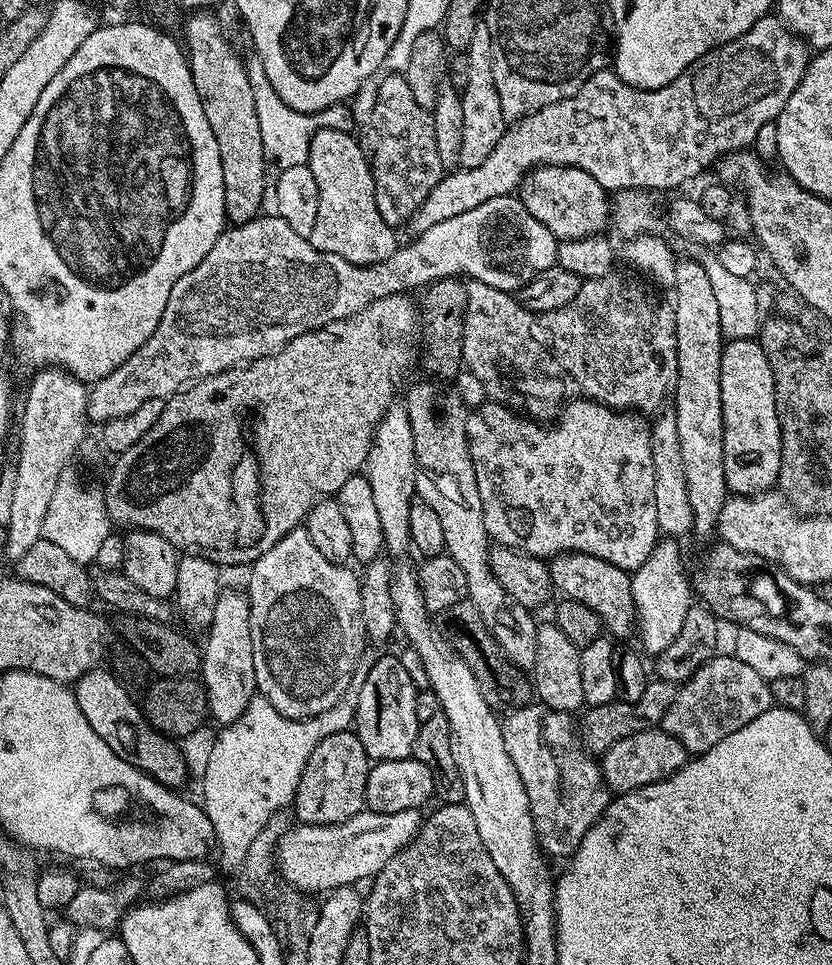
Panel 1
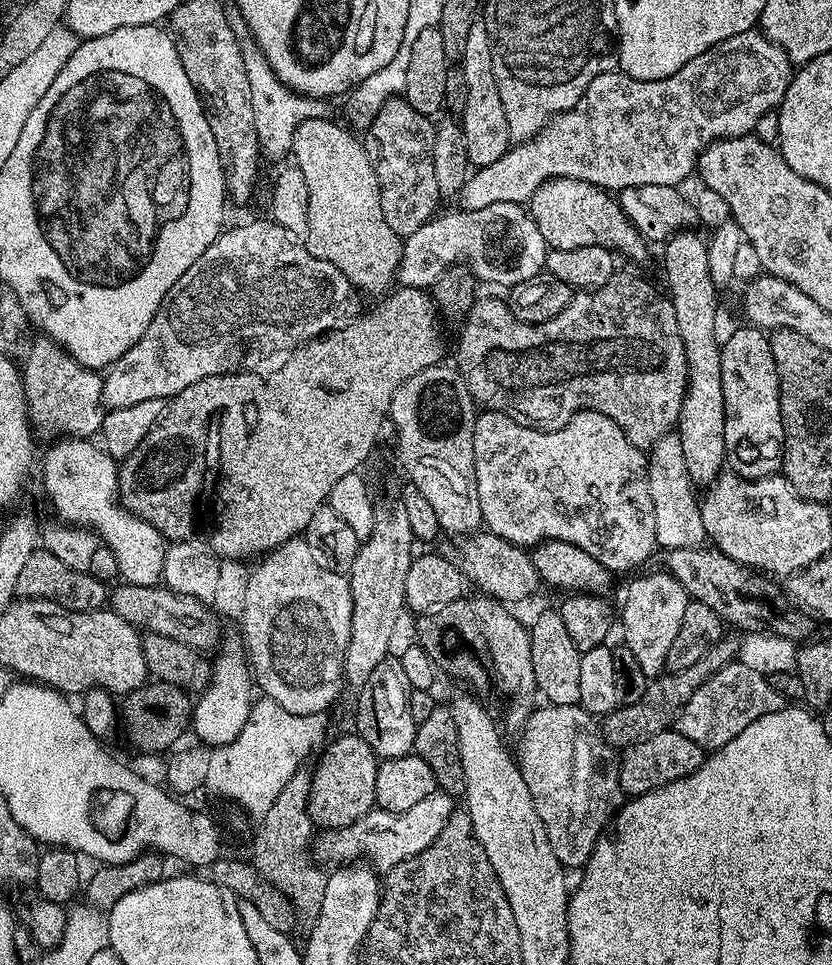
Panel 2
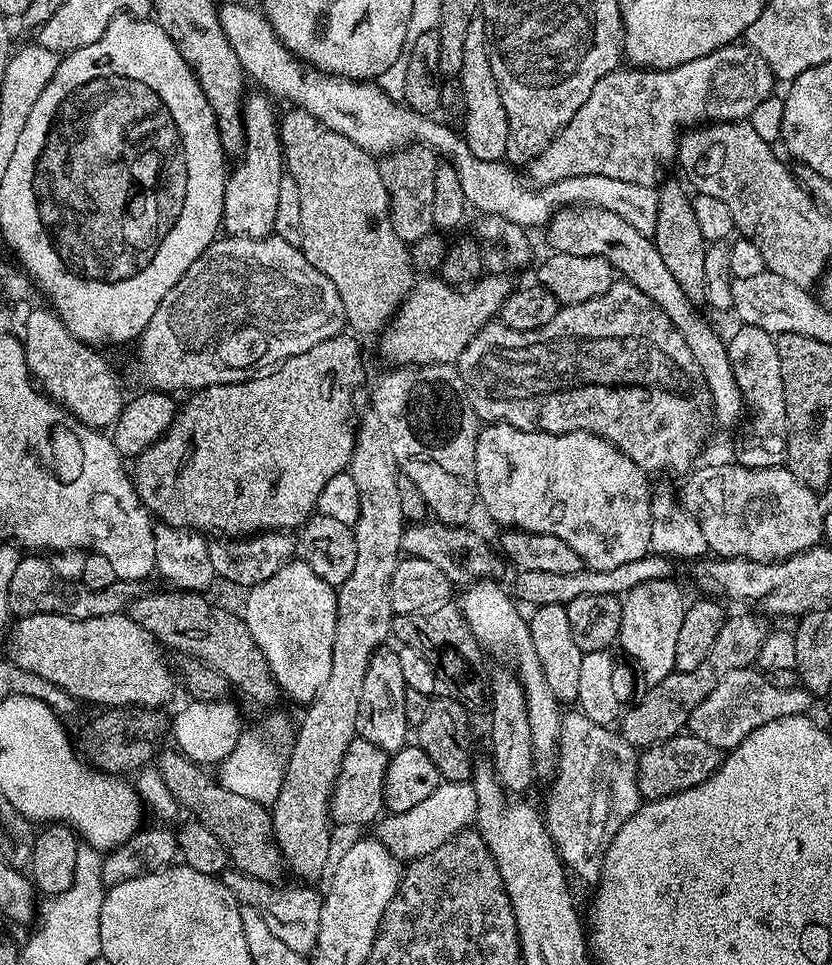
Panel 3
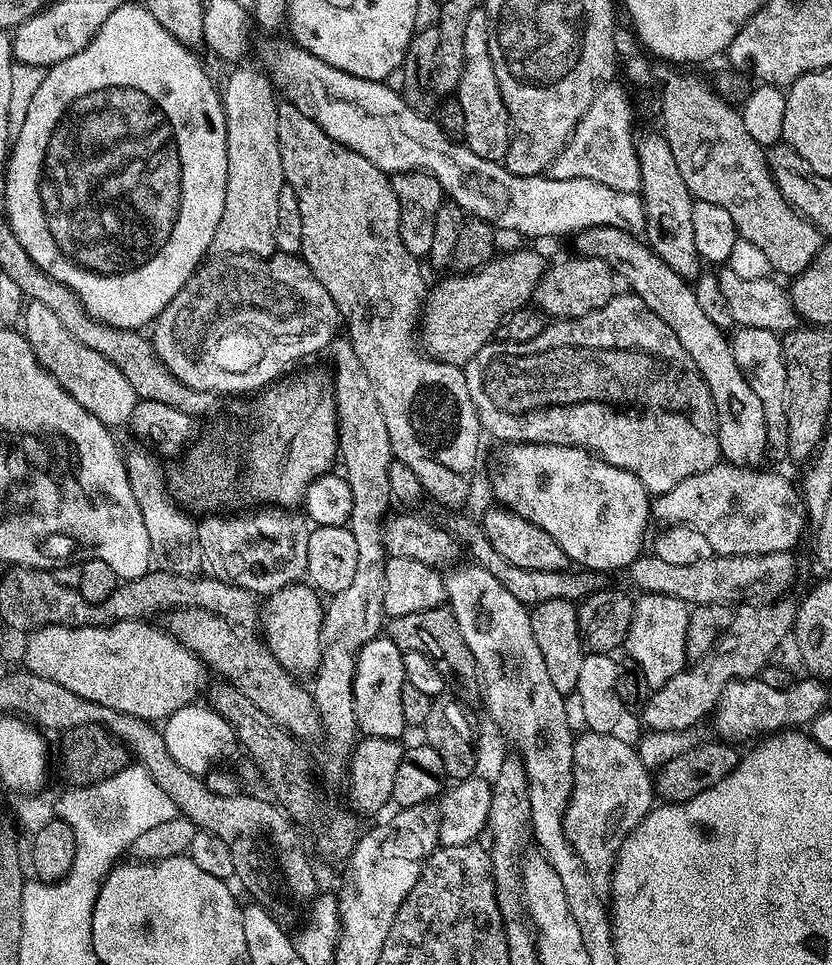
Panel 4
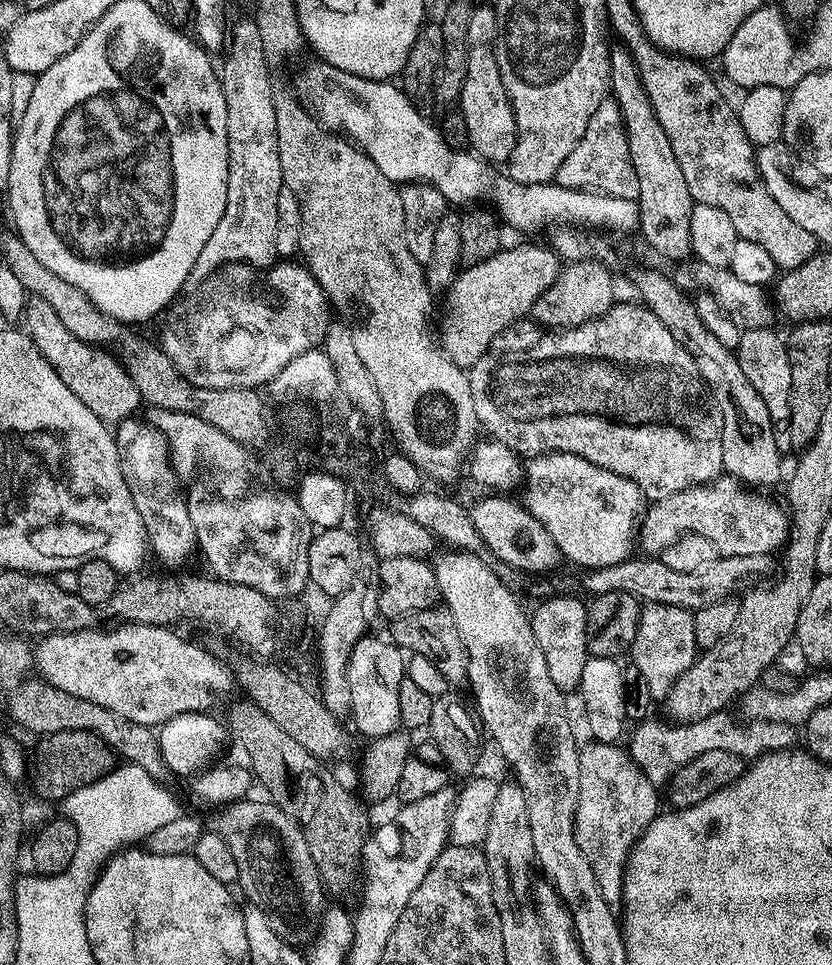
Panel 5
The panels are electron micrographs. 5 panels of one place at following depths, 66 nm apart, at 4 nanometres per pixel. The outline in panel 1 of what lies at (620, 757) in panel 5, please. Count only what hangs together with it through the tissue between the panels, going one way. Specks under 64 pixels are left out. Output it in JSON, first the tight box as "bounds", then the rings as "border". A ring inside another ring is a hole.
{"bounds":[502,702,610,857],"border":[[[539,702],[529,704],[526,710],[509,711],[502,720],[502,738],[506,742],[506,754],[510,754],[510,762],[514,762],[518,778],[522,778],[526,798],[530,798],[530,810],[541,849],[549,857],[571,857],[578,850],[582,838],[586,838],[586,830],[590,830],[606,810],[610,799],[610,789],[604,781],[597,757],[582,747],[569,713],[555,712]]]}

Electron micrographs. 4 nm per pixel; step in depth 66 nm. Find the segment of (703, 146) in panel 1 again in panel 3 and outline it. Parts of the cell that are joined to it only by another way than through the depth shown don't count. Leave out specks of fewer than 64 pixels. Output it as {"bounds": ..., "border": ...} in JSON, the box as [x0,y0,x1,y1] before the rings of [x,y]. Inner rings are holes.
{"bounds":[526,42,774,185],"border":[[[744,42],[727,44],[677,68],[624,71],[617,70],[606,74],[606,78],[598,78],[582,110],[578,110],[578,114],[574,114],[568,125],[552,139],[550,146],[546,146],[542,154],[538,154],[538,158],[527,165],[526,172],[532,175],[530,180],[533,185],[562,182],[582,174],[602,174],[602,178],[618,178],[618,182],[655,185],[656,175],[671,160],[673,163],[677,159],[680,138],[685,130],[709,122],[727,124],[747,121],[754,109],[766,102],[766,98],[774,92],[774,77],[770,66]]]}

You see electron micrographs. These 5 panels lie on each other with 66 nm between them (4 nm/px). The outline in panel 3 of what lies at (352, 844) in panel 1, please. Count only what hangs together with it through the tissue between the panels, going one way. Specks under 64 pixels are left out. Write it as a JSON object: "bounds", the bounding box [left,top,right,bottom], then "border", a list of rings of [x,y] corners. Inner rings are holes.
{"bounds":[374,782,478,862],"border":[[[442,782],[438,790],[434,790],[430,798],[418,802],[414,810],[385,815],[375,825],[374,836],[387,846],[393,856],[404,862],[411,862],[438,850],[438,846],[450,842],[450,838],[454,838],[458,833],[471,829],[476,823],[477,810],[478,798],[471,783]]]}

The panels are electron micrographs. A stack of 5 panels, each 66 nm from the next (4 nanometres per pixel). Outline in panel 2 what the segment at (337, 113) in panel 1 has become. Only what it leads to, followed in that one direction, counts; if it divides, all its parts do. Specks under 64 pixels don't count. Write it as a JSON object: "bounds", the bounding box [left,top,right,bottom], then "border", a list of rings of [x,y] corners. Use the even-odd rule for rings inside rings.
{"bounds":[242,46,329,160],"border":[[[255,46],[242,47],[242,63],[246,65],[246,74],[250,77],[250,106],[254,106],[254,130],[258,130],[260,151],[265,157],[280,160],[292,151],[294,130],[307,120],[323,120],[329,115],[329,101],[324,98],[301,96],[288,88],[274,74],[270,62]]]}

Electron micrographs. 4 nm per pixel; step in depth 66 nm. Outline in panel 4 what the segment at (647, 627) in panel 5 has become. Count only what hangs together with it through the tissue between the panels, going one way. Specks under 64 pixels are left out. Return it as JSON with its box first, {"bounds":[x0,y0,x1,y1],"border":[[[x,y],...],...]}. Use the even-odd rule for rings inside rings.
{"bounds":[626,592,689,689],"border":[[[646,592],[635,597],[626,649],[632,655],[631,663],[637,664],[642,674],[646,674],[649,689],[666,686],[666,682],[670,682],[670,678],[674,678],[674,674],[681,672],[689,663],[686,646],[689,611],[689,605],[666,594]]]}

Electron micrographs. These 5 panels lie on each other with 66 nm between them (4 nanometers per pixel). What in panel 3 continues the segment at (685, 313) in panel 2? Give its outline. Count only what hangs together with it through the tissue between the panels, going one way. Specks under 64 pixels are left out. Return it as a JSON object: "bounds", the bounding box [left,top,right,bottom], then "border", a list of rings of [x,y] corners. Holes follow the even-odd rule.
{"bounds":[656,180,709,306],"border":[[[668,180],[659,185],[660,205],[658,206],[658,222],[656,223],[656,249],[662,254],[662,262],[674,274],[678,286],[682,286],[682,294],[700,306],[705,303],[706,271],[705,261],[709,241],[702,238],[702,230],[698,227],[698,218],[694,218],[692,201],[689,193],[684,193],[685,185],[676,180]]]}

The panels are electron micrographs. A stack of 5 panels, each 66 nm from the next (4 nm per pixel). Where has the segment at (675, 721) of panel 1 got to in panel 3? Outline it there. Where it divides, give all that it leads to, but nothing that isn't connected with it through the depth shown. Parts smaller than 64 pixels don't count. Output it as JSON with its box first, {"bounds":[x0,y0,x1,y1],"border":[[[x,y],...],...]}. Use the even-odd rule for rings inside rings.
{"bounds":[687,667,814,750],"border":[[[755,667],[730,670],[702,698],[702,702],[690,714],[687,731],[693,736],[702,738],[702,742],[710,742],[710,746],[721,750],[731,750],[742,743],[750,733],[758,730],[768,722],[787,716],[803,716],[814,703],[814,697],[804,687],[794,690],[778,690],[778,686],[770,686],[767,675]]]}

